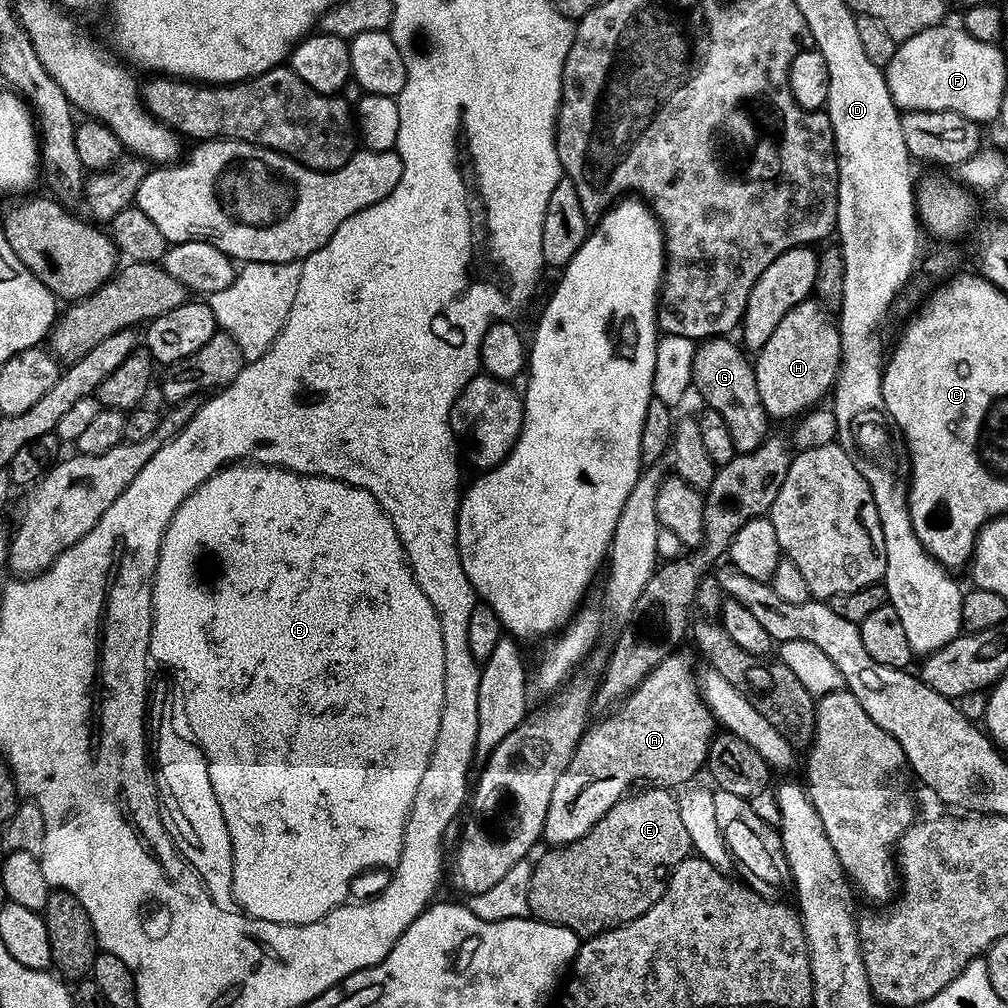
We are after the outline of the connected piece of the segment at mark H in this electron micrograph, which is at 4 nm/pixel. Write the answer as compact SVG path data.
M809 298L795 304L774 326L774 334L754 356L758 398L769 418L799 417L829 395L840 370L840 329L824 304Z

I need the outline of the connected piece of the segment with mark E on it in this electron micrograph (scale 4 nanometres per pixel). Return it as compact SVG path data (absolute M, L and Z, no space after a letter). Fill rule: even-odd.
M648 786L645 792L629 794L618 801L585 836L563 846L547 849L545 857L533 864L530 878L529 913L547 924L566 926L581 938L596 938L646 914L668 889L672 872L693 851L690 834L678 814L678 802L667 787Z

